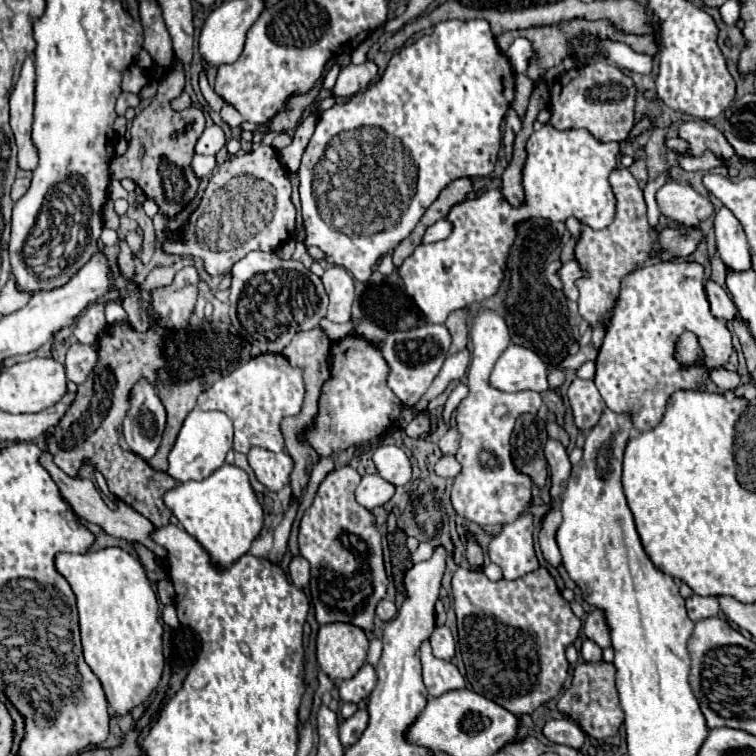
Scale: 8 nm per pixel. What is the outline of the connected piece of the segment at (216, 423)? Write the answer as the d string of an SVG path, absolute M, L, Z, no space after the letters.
M194 408L176 438L174 448L168 454L168 474L178 482L190 482L190 480L202 480L210 476L214 470L218 470L224 464L226 452L232 448L232 422L224 412L204 412L200 408Z

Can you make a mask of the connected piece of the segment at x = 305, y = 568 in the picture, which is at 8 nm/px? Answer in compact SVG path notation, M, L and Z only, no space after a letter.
M294 556L290 562L290 578L296 588L304 588L310 580L310 564L302 556Z

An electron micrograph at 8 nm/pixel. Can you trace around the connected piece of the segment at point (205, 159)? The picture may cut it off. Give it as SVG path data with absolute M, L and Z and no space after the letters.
M196 154L194 160L192 160L192 170L198 176L208 176L208 174L212 174L214 168L216 168L216 158L214 156L200 156L200 154Z

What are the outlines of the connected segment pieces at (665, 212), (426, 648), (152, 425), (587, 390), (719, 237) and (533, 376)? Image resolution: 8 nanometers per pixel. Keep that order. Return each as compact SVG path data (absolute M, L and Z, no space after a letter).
M666 182L656 192L660 214L682 226L698 226L702 220L714 214L714 206L708 198L700 196L694 188L680 182Z
M422 642L422 668L424 668L424 686L428 688L430 696L442 696L450 690L464 688L464 678L452 662L440 660L432 654L430 642Z
M138 380L130 390L130 408L122 422L122 436L130 450L144 460L150 460L162 440L166 410L156 394L156 388L146 380Z
M576 378L568 388L568 402L574 412L574 422L580 430L590 430L602 416L606 404L592 380Z
M722 206L716 210L714 230L718 252L726 266L734 266L734 270L746 270L746 266L752 266L744 228L728 208Z
M510 344L498 358L492 374L490 374L490 386L502 392L546 392L548 376L546 366L542 360L522 346Z

